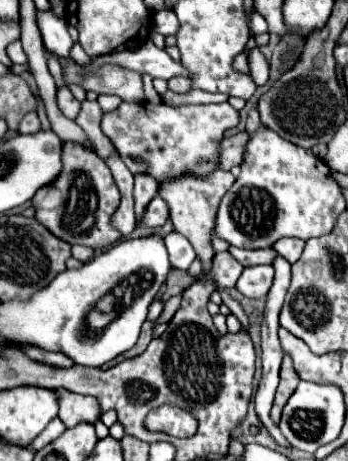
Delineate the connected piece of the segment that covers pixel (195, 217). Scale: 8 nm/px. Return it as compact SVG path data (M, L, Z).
M215 170L213 174L205 174L205 178L201 176L189 176L189 174L179 174L179 178L167 178L165 182L159 184L159 196L165 198L167 206L169 206L169 218L175 226L177 232L181 232L195 248L197 256L203 260L203 270L207 272L211 266L211 258L213 258L213 248L211 248L211 232L215 226L215 214L217 214L217 206L221 202L221 198L225 196L225 192L231 188L231 184L235 182L235 176L231 172L223 172L223 170Z

